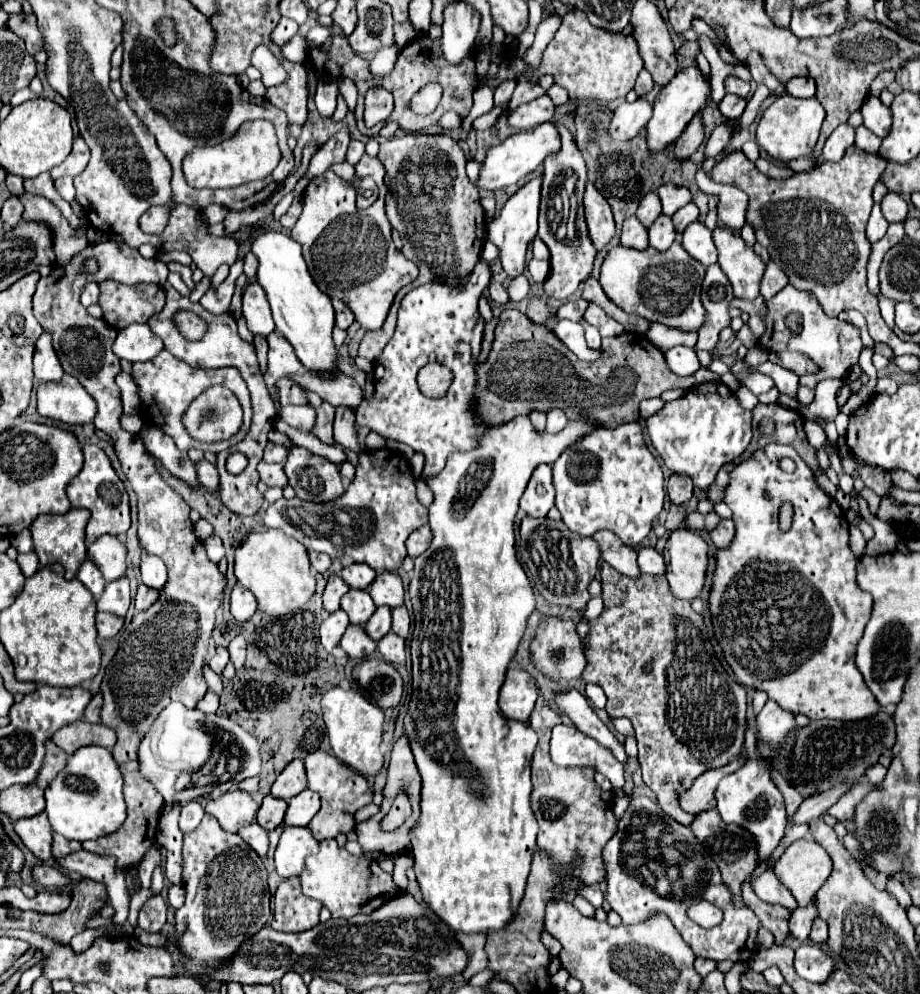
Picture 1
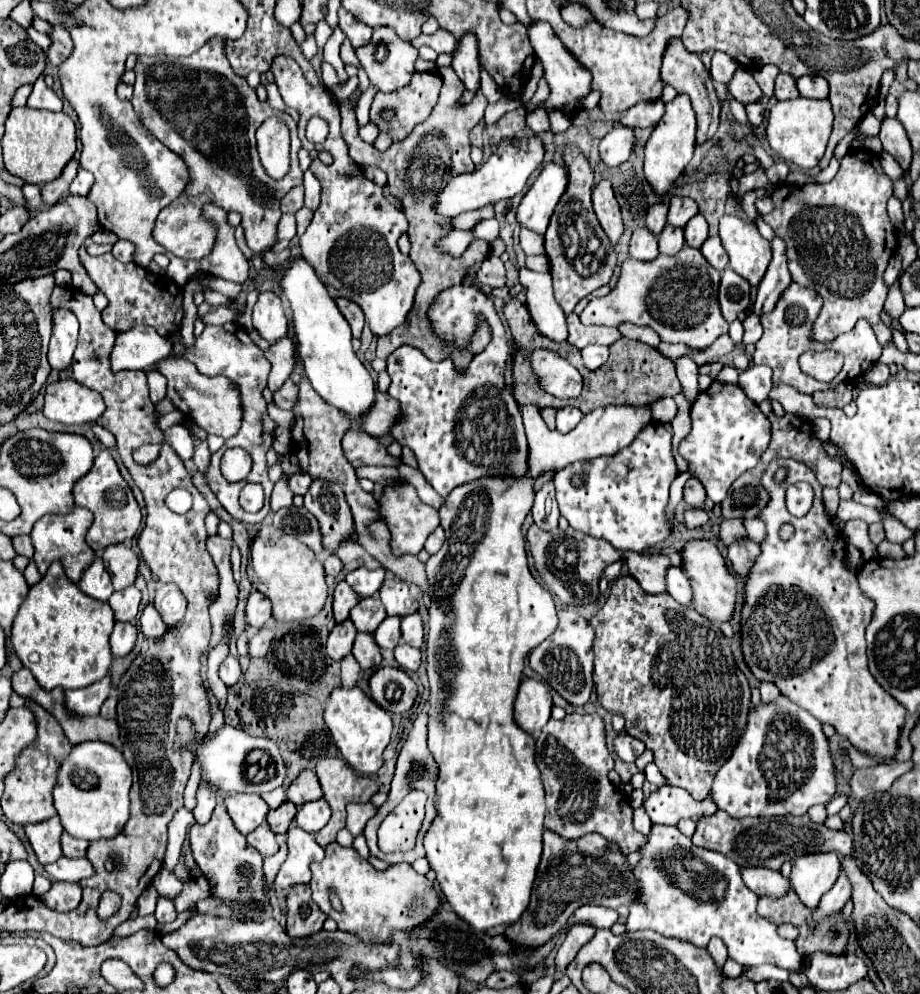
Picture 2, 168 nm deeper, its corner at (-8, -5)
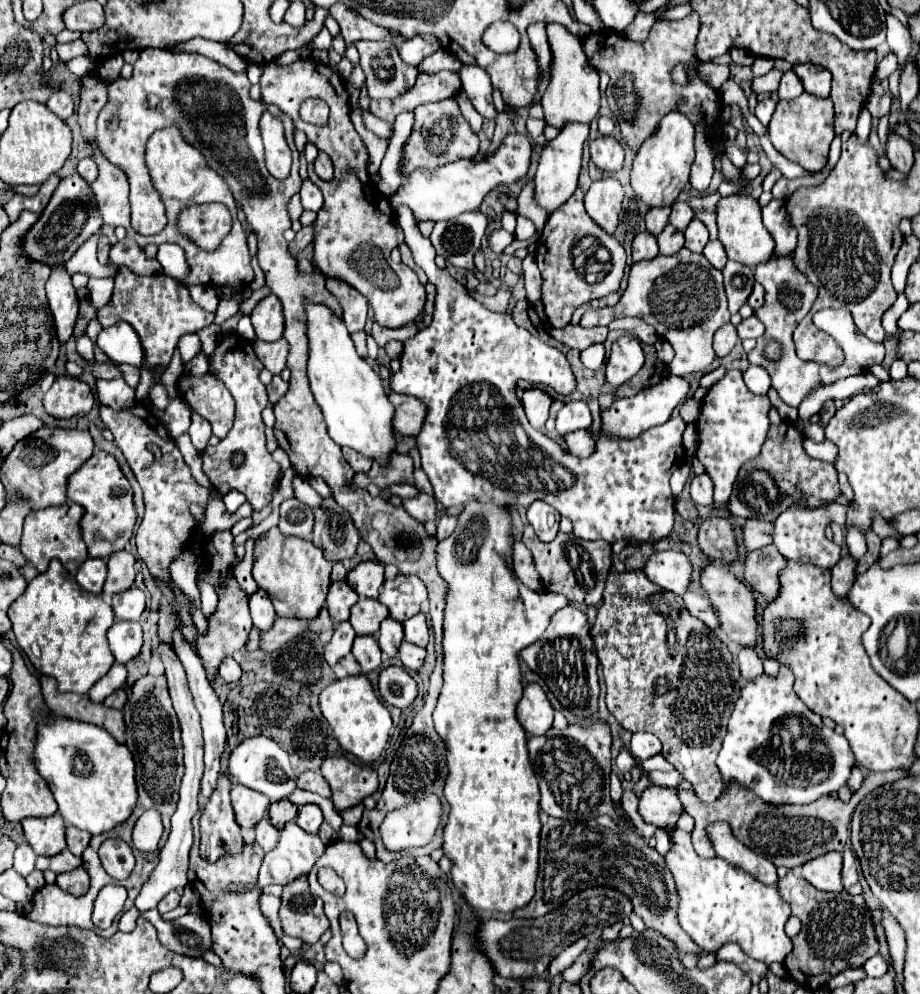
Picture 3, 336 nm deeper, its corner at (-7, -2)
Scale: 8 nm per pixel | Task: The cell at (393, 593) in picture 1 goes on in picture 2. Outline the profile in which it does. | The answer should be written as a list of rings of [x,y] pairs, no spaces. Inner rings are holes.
[[[386,578],[380,588],[380,600],[388,616],[408,616],[418,610],[416,598],[410,594],[410,586],[398,578]]]

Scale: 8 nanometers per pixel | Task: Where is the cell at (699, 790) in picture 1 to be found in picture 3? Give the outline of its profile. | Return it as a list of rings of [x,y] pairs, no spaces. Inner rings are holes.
[[[651,785],[639,797],[639,815],[645,819],[645,823],[657,827],[675,827],[683,811],[683,803],[673,787]]]

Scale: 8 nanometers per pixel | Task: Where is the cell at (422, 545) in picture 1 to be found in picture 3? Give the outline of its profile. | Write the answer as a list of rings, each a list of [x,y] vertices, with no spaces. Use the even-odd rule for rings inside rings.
[[[443,515],[441,521],[437,523],[437,539],[443,541],[447,535],[451,535],[453,529],[455,529],[455,517],[453,515],[451,517],[449,515]]]

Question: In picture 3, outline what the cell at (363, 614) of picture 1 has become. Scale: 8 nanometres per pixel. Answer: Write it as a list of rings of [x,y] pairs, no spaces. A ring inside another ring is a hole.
[[[359,599],[351,607],[351,625],[357,635],[375,635],[379,631],[379,623],[389,615],[387,607],[383,607],[377,599]]]

